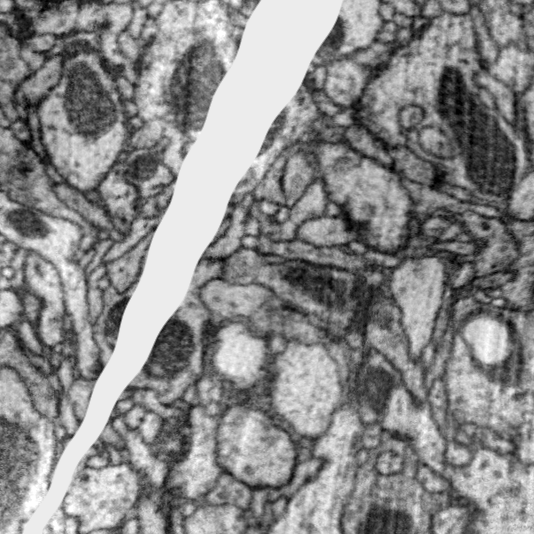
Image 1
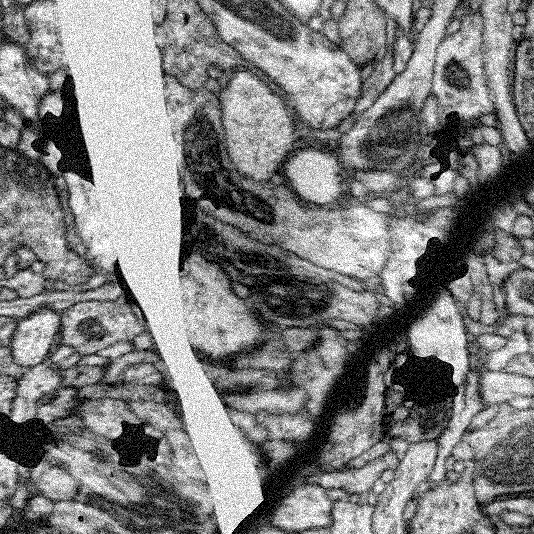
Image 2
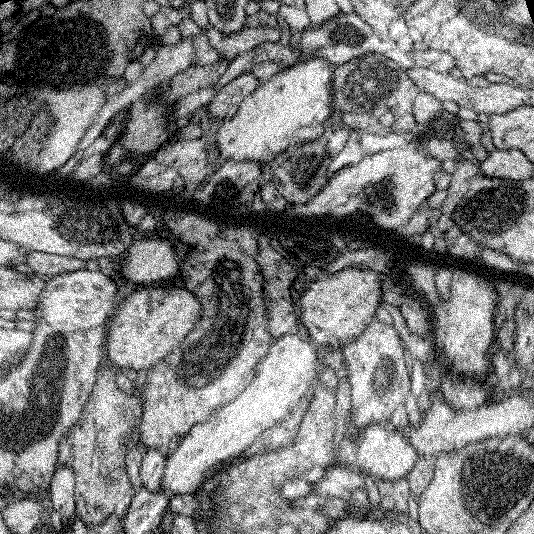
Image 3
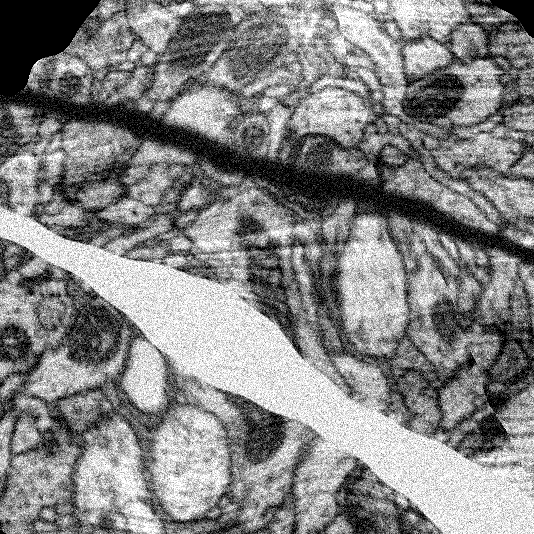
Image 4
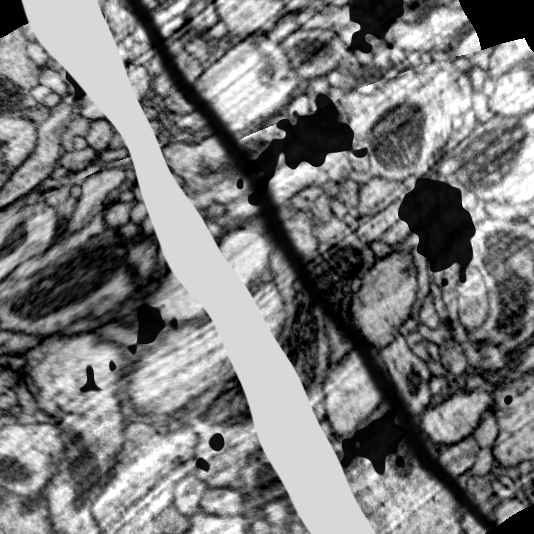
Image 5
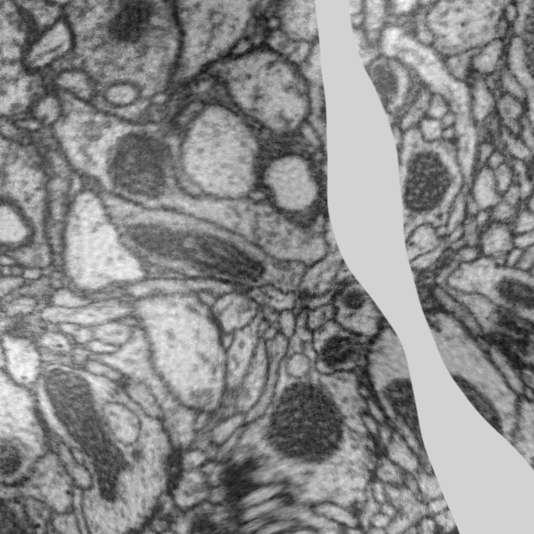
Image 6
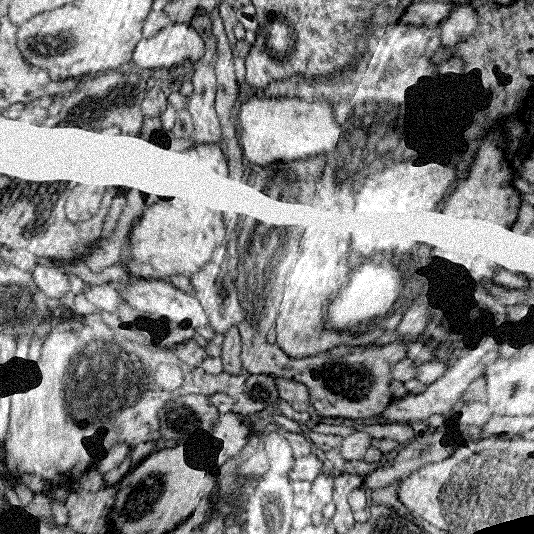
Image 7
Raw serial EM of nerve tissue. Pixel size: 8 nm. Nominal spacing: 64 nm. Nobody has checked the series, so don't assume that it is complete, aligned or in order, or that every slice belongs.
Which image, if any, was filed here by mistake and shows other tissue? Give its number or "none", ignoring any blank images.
none

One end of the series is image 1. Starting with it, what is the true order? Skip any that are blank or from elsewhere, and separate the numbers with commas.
1, 6, 7, 5, 2, 3, 4

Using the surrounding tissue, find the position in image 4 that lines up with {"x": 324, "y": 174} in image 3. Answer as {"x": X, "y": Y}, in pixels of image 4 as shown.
{"x": 271, "y": 129}

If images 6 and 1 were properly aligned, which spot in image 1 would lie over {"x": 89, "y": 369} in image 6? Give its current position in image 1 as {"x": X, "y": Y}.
{"x": 465, "y": 194}

